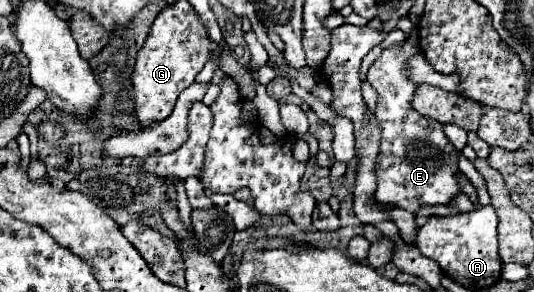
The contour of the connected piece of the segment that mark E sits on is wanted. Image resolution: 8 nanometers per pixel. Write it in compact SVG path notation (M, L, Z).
M405 42L399 48L383 50L383 54L373 62L367 72L367 82L379 94L375 120L381 130L381 140L375 162L375 200L411 212L417 212L417 208L423 204L447 204L455 194L461 192L455 180L455 172L459 170L457 148L443 134L443 124L423 118L411 108L417 84L407 80L405 62L417 52L421 50L411 42Z

